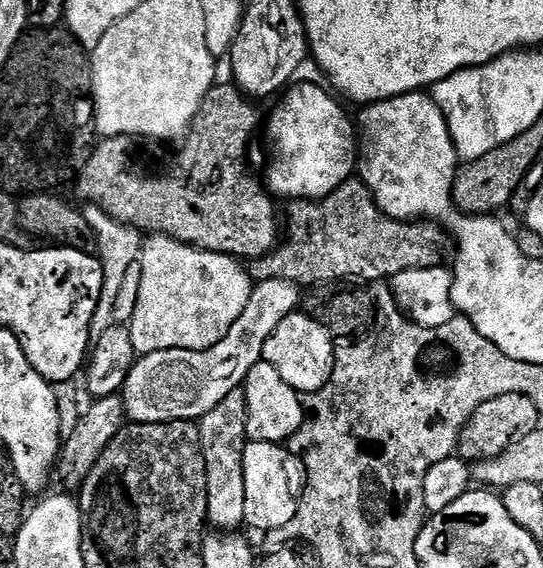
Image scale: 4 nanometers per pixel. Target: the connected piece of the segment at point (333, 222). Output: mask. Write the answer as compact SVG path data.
M353 176L332 194L319 200L292 200L287 203L286 233L272 253L251 263L256 282L281 278L311 288L326 282L363 280L376 284L402 272L423 272L444 258L446 234L431 220L400 222L386 216L368 191L367 182Z

